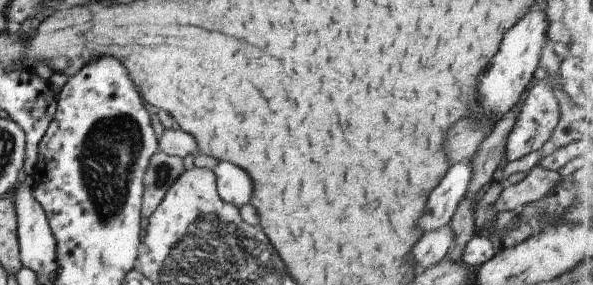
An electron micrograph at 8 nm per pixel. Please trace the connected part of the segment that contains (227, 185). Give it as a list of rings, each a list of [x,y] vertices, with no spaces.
[[[217,163],[212,173],[216,178],[218,195],[223,201],[241,207],[251,199],[253,185],[243,169],[233,163]]]

